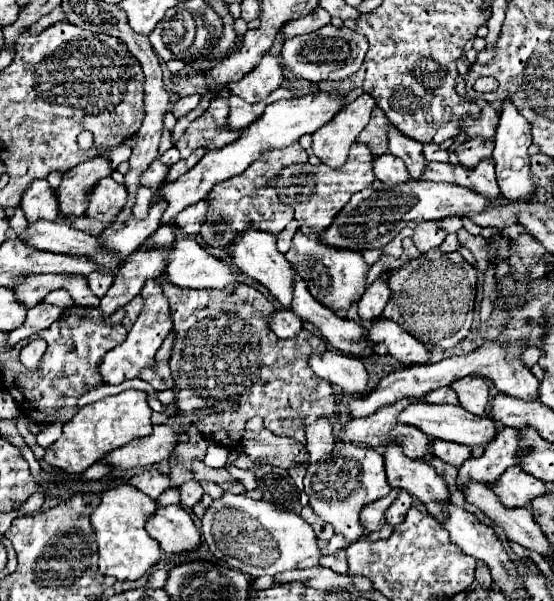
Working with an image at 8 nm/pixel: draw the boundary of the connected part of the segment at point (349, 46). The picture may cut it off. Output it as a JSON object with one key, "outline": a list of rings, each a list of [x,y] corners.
{"outline":[[[328,24],[312,34],[304,34],[304,36],[286,40],[282,46],[282,62],[292,74],[296,74],[304,80],[310,80],[310,82],[344,80],[360,70],[366,50],[368,50],[368,40],[362,34],[358,34],[346,26],[336,28],[336,26]]]}

